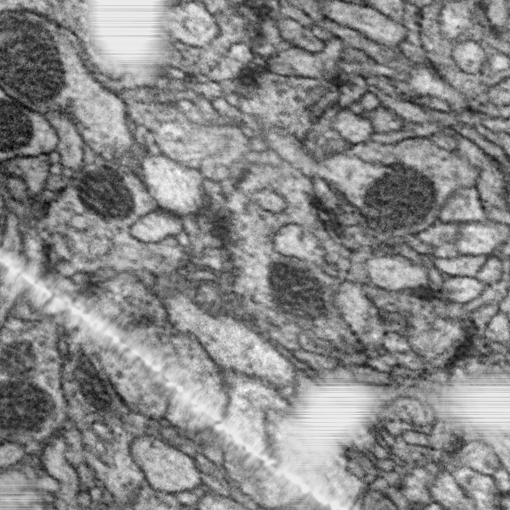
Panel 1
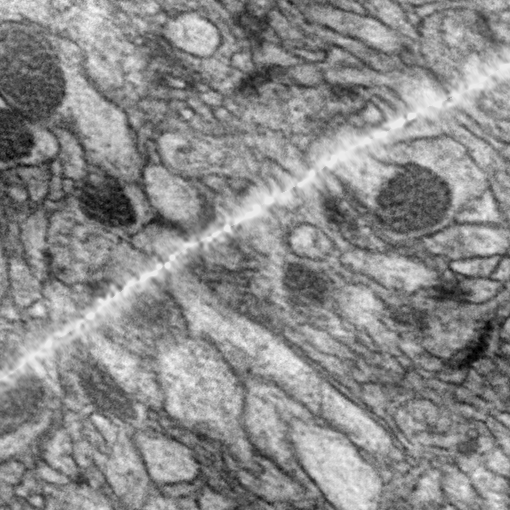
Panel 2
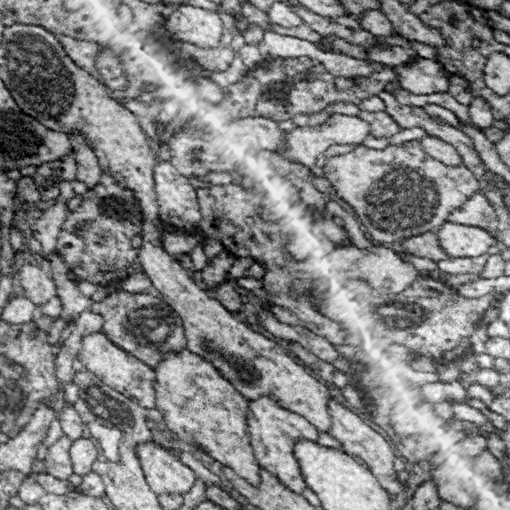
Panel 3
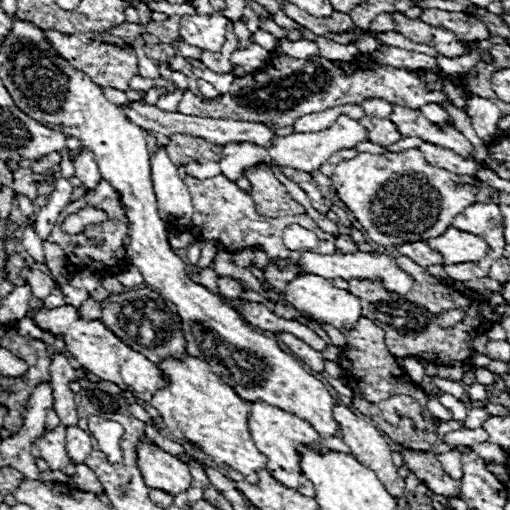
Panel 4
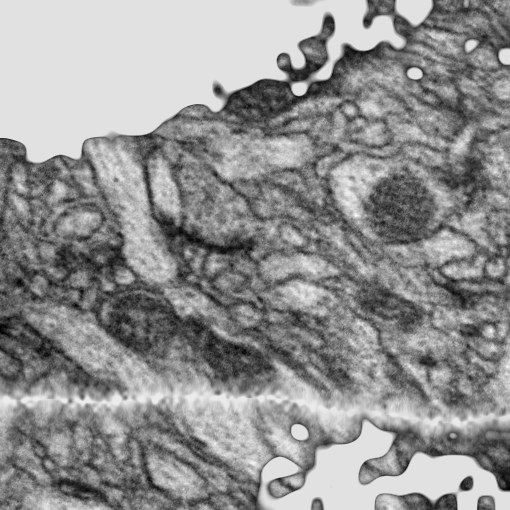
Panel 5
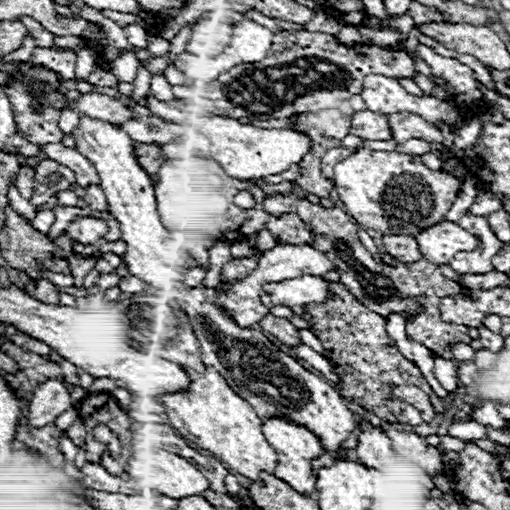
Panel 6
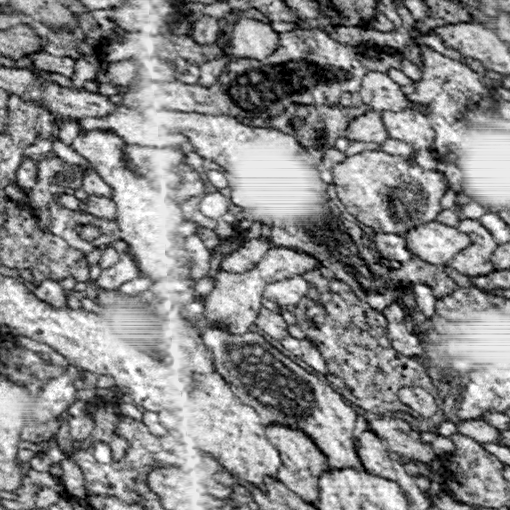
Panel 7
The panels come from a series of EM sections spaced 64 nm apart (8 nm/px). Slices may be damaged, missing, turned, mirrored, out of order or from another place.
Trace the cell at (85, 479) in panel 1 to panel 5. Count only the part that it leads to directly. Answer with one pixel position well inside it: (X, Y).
(84, 441)

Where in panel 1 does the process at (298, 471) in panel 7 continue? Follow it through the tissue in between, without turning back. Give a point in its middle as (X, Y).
(250, 399)

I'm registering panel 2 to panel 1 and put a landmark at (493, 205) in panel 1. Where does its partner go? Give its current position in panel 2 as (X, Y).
(508, 206)

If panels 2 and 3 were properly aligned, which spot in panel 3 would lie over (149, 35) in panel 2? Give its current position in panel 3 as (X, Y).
(150, 27)

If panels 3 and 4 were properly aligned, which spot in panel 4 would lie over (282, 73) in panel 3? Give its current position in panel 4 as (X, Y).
(286, 78)

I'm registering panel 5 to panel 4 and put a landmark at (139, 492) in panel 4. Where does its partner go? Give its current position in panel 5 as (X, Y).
(145, 492)

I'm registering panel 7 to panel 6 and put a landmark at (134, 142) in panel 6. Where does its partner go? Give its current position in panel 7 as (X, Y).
(138, 142)

